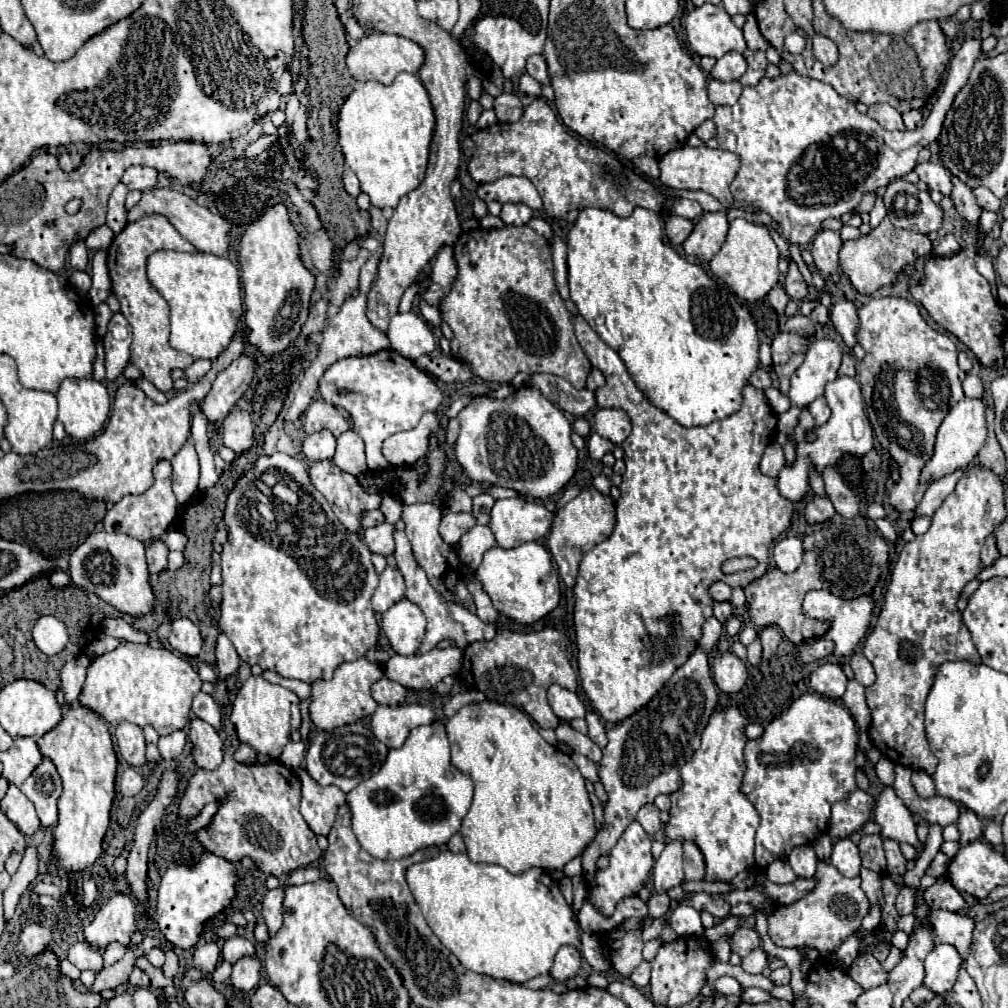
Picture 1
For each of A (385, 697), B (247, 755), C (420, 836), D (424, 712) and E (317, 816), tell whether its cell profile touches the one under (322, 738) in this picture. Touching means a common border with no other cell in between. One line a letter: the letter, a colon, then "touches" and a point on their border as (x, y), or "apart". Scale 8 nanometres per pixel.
A: apart
B: apart
C: touches (362, 780)
D: touches (377, 738)
E: touches (322, 785)

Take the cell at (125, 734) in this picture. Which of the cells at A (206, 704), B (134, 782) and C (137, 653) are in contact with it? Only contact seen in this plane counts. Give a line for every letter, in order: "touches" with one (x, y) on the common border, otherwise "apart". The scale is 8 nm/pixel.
A: apart
B: touches (133, 766)
C: touches (127, 721)

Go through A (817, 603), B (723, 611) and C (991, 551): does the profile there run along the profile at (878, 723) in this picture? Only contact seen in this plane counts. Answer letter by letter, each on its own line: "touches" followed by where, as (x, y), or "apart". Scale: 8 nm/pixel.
A: touches (865, 634)
B: apart
C: touches (980, 550)

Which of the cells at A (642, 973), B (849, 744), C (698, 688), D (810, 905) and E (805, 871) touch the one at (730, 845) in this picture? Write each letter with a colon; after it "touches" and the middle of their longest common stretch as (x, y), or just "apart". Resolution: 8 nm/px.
A: apart
B: touches (751, 803)
C: touches (693, 755)
D: apart
E: apart

